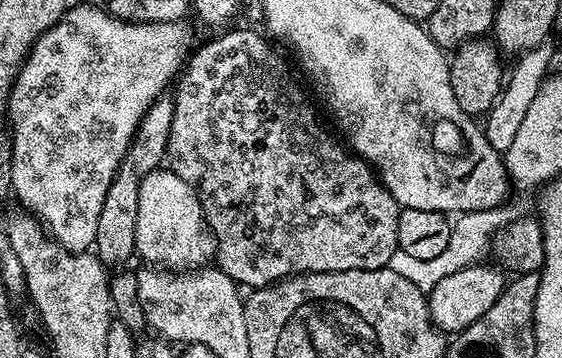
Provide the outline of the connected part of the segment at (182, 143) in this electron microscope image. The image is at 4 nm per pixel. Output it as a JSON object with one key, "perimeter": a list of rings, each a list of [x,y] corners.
{"perimeter":[[[226,30],[226,31],[225,31],[225,32],[224,32],[224,33],[221,33],[221,34],[225,34],[225,33],[226,33],[226,35],[221,35],[221,36],[219,36],[219,37],[218,37],[218,39],[213,39],[213,40],[211,40],[211,41],[210,41],[210,43],[205,43],[205,44],[203,44],[203,45],[202,45],[202,47],[201,47],[201,48],[199,48],[199,49],[198,49],[198,51],[197,51],[197,48],[196,48],[196,50],[194,50],[194,51],[193,51],[193,52],[192,52],[192,55],[191,55],[191,56],[190,56],[190,57],[189,57],[189,58],[188,58],[188,61],[187,61],[187,62],[186,62],[186,63],[185,63],[185,64],[184,64],[184,67],[183,67],[183,70],[182,70],[182,71],[181,71],[181,72],[180,72],[180,75],[179,75],[179,80],[178,80],[178,81],[177,81],[177,82],[176,82],[176,85],[175,85],[175,88],[176,88],[176,87],[177,87],[177,93],[176,93],[176,94],[175,94],[175,93],[173,93],[173,94],[172,94],[172,97],[171,97],[171,98],[172,98],[172,101],[173,101],[173,116],[172,116],[172,117],[171,117],[171,133],[170,133],[170,134],[169,134],[169,146],[168,146],[168,148],[167,148],[167,167],[168,167],[168,170],[170,170],[170,171],[174,171],[174,173],[176,173],[176,175],[178,175],[178,176],[179,176],[179,177],[183,177],[183,181],[187,181],[187,185],[191,185],[191,189],[192,189],[192,190],[193,190],[193,191],[194,191],[194,193],[195,193],[195,194],[196,194],[196,195],[197,195],[197,200],[198,200],[198,201],[199,201],[199,205],[200,205],[200,206],[201,206],[201,211],[202,211],[202,213],[204,213],[204,214],[205,214],[205,226],[206,226],[206,228],[208,228],[208,230],[209,230],[209,231],[210,231],[210,232],[211,232],[211,234],[212,234],[212,237],[213,237],[213,242],[214,242],[214,244],[215,244],[215,263],[216,263],[216,266],[217,266],[217,267],[218,267],[218,268],[219,268],[219,270],[220,270],[220,271],[222,271],[222,272],[223,272],[223,273],[227,273],[227,277],[231,277],[231,278],[232,278],[232,279],[233,279],[233,282],[234,282],[234,283],[236,283],[236,284],[238,284],[238,285],[240,285],[240,286],[241,286],[241,287],[242,287],[242,288],[245,288],[245,289],[256,289],[256,288],[259,288],[259,287],[267,287],[267,286],[269,286],[269,284],[271,284],[271,283],[280,283],[280,282],[281,282],[281,280],[282,280],[282,279],[288,279],[288,278],[289,278],[289,276],[290,276],[290,275],[308,275],[308,274],[309,274],[309,272],[310,272],[310,271],[346,271],[346,270],[347,270],[347,269],[379,269],[379,268],[380,268],[380,267],[387,267],[387,266],[389,266],[389,262],[390,262],[390,261],[391,261],[391,257],[392,257],[392,254],[393,254],[393,253],[395,253],[395,252],[396,252],[396,251],[398,251],[398,249],[399,249],[399,248],[398,248],[398,245],[397,245],[397,234],[398,234],[398,233],[399,233],[399,217],[400,217],[400,216],[401,216],[401,211],[400,211],[400,210],[399,210],[399,208],[398,208],[398,206],[397,206],[397,202],[396,202],[396,201],[395,201],[395,197],[391,197],[391,193],[390,193],[390,192],[389,192],[389,191],[388,191],[388,190],[387,190],[387,188],[386,188],[386,187],[385,187],[385,185],[384,185],[384,183],[382,183],[382,182],[381,182],[381,180],[380,180],[380,178],[378,178],[378,176],[377,176],[377,175],[376,175],[376,174],[375,174],[375,171],[374,171],[374,168],[372,168],[372,167],[370,167],[370,166],[369,166],[369,164],[368,164],[368,163],[366,163],[366,162],[365,162],[365,160],[364,160],[364,159],[362,159],[362,158],[361,158],[361,156],[360,156],[360,155],[358,155],[358,154],[356,154],[356,153],[354,153],[354,152],[353,152],[353,151],[352,151],[352,150],[349,150],[349,149],[346,149],[346,148],[345,148],[345,147],[344,147],[344,146],[342,146],[342,147],[343,147],[343,148],[341,148],[341,147],[340,147],[340,145],[339,145],[339,144],[337,144],[337,143],[336,143],[336,141],[335,141],[335,140],[333,140],[333,139],[332,139],[332,137],[331,137],[331,136],[329,136],[329,135],[328,135],[328,133],[327,133],[327,132],[325,132],[325,127],[324,127],[324,125],[323,125],[323,124],[321,124],[321,123],[320,123],[320,121],[319,121],[319,120],[317,120],[317,111],[316,111],[316,109],[315,109],[315,108],[313,108],[313,107],[312,107],[312,105],[311,105],[311,104],[309,104],[309,103],[308,103],[308,101],[307,101],[307,100],[305,100],[305,95],[304,95],[304,93],[303,93],[303,92],[301,92],[301,87],[300,87],[300,85],[299,85],[299,84],[297,84],[297,83],[296,83],[296,81],[295,81],[295,80],[293,80],[293,75],[292,75],[292,73],[291,73],[291,72],[289,72],[289,67],[288,67],[288,65],[287,65],[287,64],[285,64],[285,63],[284,63],[284,61],[283,61],[283,60],[281,60],[281,59],[280,59],[280,57],[279,57],[279,56],[277,56],[277,51],[276,51],[276,49],[275,49],[275,48],[273,48],[273,47],[272,47],[272,45],[273,45],[273,46],[274,46],[274,44],[273,44],[273,43],[272,43],[272,42],[270,42],[270,40],[269,40],[269,39],[268,39],[268,38],[266,38],[266,36],[265,36],[265,35],[264,35],[264,34],[262,34],[262,32],[261,32],[261,31],[260,31],[260,30],[258,30],[258,31],[259,31],[259,32],[257,32],[257,31],[229,31],[229,32],[228,32],[228,31],[229,31],[229,30]]]}

